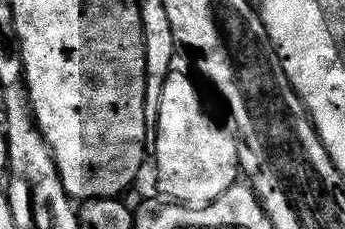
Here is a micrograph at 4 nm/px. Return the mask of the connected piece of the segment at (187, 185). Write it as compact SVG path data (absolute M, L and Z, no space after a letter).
M174 71L169 74L163 87L161 106L159 107L159 127L157 128L157 193L166 202L175 205L187 205L194 209L202 209L219 195L223 195L231 186L238 184L241 160L237 154L239 141L236 136L217 137L217 129L211 118L205 114L201 106L201 97L193 86L193 81L185 73Z

